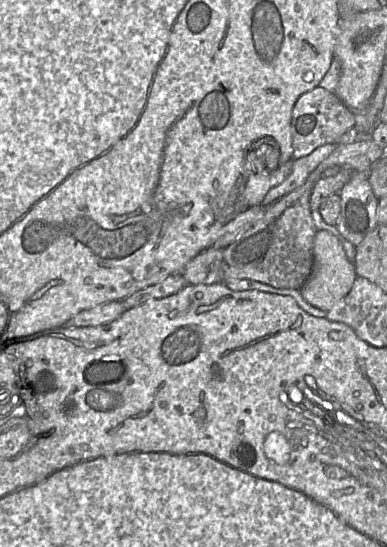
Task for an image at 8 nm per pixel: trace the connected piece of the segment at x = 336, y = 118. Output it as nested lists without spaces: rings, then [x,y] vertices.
[[[315,87],[302,94],[296,101],[291,116],[293,159],[302,158],[325,144],[340,143],[343,135],[356,126],[356,112],[348,108],[335,93]]]

